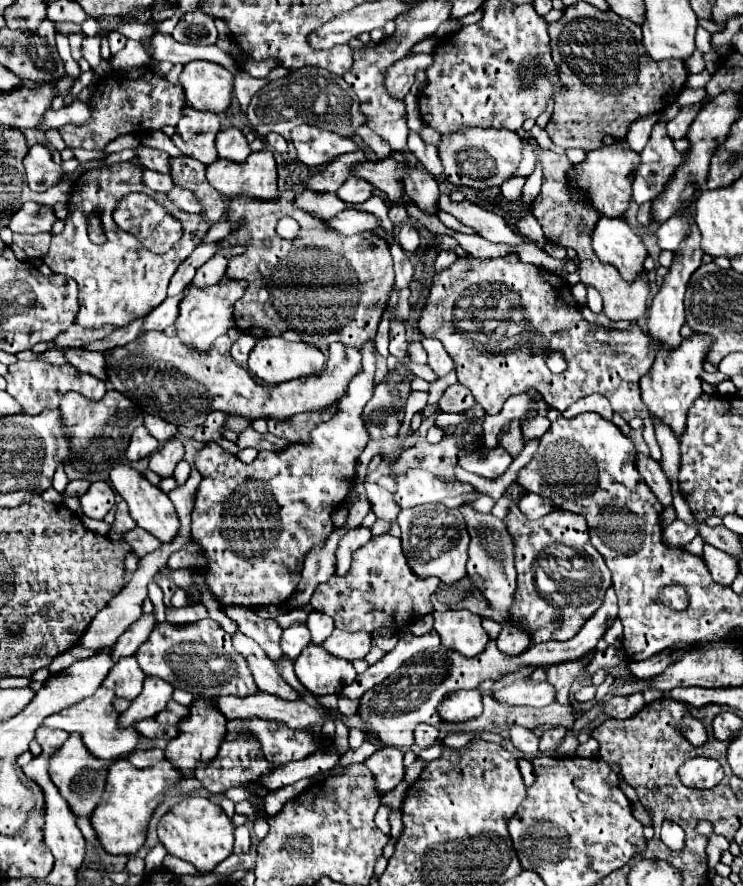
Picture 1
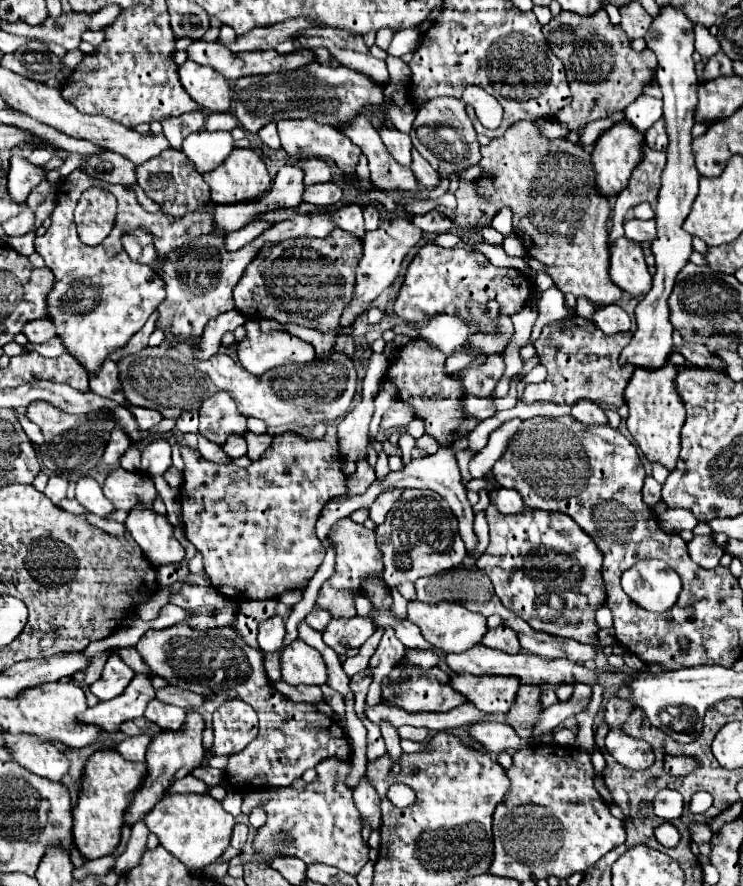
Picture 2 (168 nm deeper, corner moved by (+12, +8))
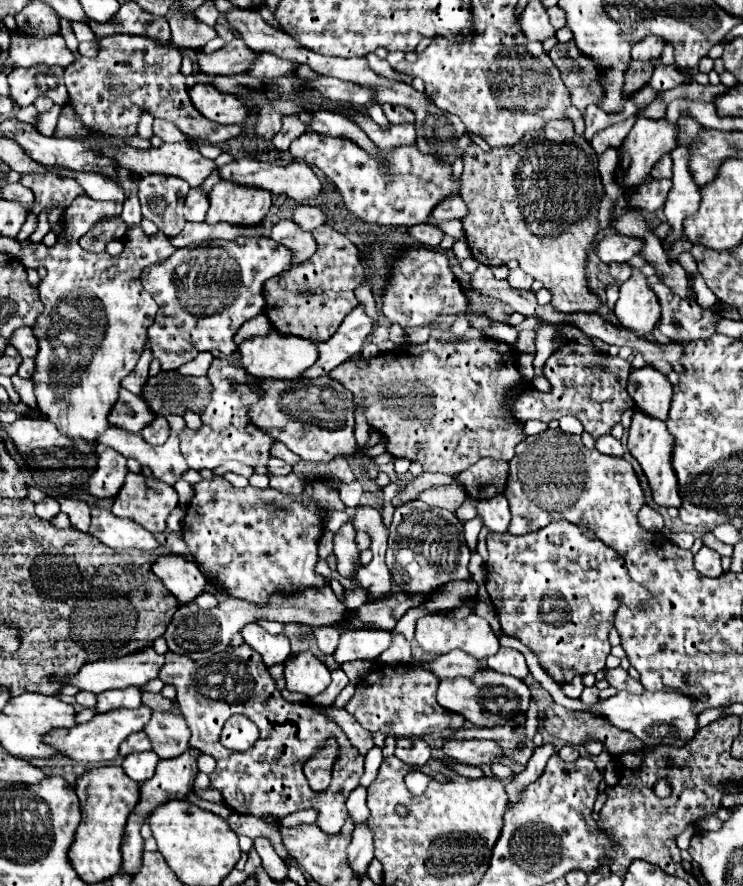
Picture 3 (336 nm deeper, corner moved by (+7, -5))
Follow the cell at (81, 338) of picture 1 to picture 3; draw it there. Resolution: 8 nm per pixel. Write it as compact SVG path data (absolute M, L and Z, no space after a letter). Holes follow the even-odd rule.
M18 328L12 334L10 344L20 352L20 356L32 356L34 358L38 352L38 340L30 328Z

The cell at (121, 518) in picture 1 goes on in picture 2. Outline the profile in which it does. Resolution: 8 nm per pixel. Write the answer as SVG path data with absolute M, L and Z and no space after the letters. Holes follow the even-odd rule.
M121 467L109 473L103 483L103 493L117 509L123 511L131 511L135 505L139 505L139 495L147 495L149 507L153 507L153 501L157 499L157 491L149 475L129 473Z

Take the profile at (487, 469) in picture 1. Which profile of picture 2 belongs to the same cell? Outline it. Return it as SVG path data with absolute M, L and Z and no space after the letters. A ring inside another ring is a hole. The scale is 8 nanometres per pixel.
M495 505L485 509L485 517L489 523L489 547L487 553L477 561L477 567L489 575L495 587L495 595L501 603L515 611L523 621L531 625L533 631L541 631L555 637L569 637L579 643L587 643L597 647L597 623L595 611L605 603L605 583L601 577L603 569L603 553L595 545L595 541L569 517L555 511L527 511L517 515L503 515Z

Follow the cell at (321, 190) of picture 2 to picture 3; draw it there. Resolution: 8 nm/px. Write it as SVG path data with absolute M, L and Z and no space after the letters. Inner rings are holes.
M300 204L292 216L296 224L300 224L304 230L314 230L328 220L328 208L324 206L310 206L310 204Z

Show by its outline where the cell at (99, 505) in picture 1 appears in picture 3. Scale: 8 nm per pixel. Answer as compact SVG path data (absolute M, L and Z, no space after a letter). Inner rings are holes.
M92 504L92 524L90 534L96 536L102 544L110 546L114 552L122 552L128 548L140 548L140 550L154 550L158 546L152 532L140 528L132 520L120 520L112 516L110 510L106 510L100 504Z

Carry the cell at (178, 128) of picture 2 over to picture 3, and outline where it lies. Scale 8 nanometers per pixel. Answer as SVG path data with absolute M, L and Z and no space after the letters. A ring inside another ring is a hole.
M154 120L154 134L160 136L164 142L196 142L190 136L184 136L172 122L166 120Z

